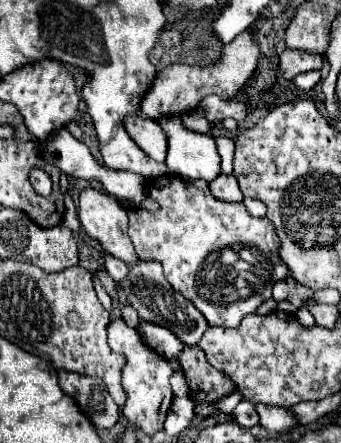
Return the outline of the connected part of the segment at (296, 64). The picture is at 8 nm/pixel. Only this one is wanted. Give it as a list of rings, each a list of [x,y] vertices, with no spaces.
[[[284,50],[280,54],[280,70],[286,80],[292,80],[300,72],[308,70],[320,70],[322,56],[310,54],[310,52],[296,52],[296,50]]]

